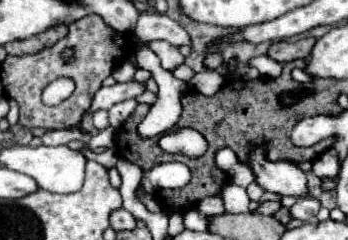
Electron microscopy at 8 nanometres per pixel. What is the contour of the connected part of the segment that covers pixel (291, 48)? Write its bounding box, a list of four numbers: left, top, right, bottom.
[268,37,316,63]

